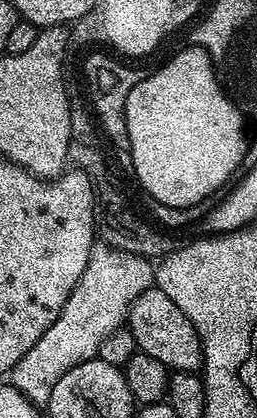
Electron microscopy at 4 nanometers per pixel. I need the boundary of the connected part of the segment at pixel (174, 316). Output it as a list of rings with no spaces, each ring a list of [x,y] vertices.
[[[151,286],[133,301],[127,314],[126,326],[133,333],[136,348],[149,357],[157,357],[161,365],[167,367],[168,372],[194,371],[198,372],[203,366],[203,346],[197,337],[197,329],[193,329],[193,321],[169,301],[169,296],[161,293],[161,289]]]

